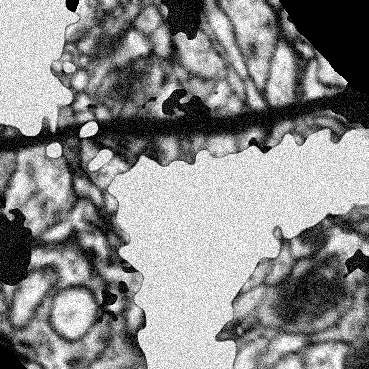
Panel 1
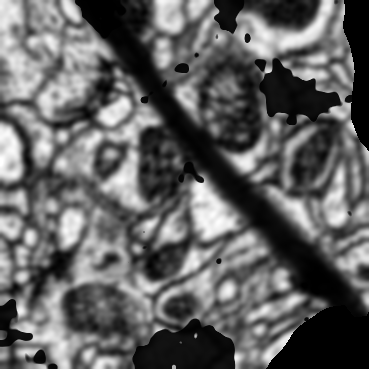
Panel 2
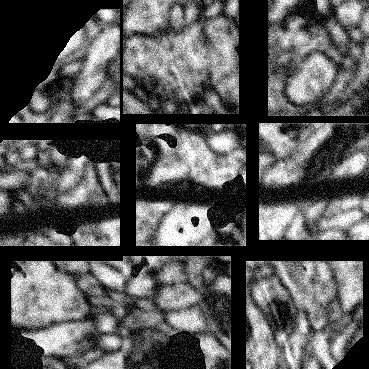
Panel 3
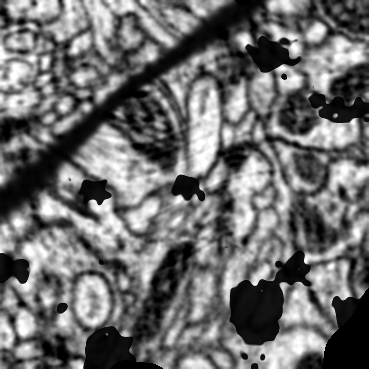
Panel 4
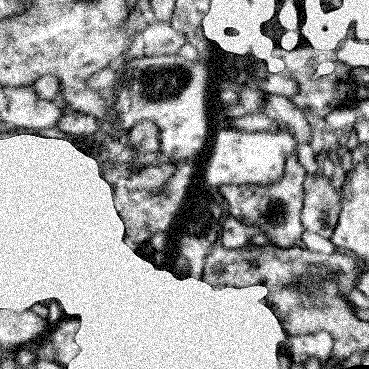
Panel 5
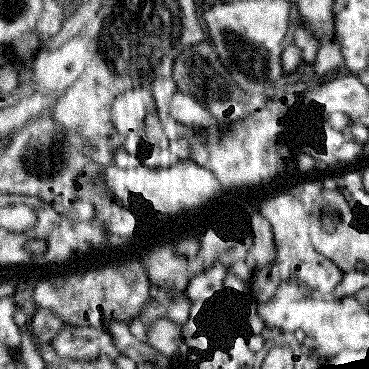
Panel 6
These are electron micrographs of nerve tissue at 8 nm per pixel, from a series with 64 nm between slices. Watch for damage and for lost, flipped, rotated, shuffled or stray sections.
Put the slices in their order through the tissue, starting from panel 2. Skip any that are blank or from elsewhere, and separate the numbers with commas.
2, 5, 3, 4, 1, 6

